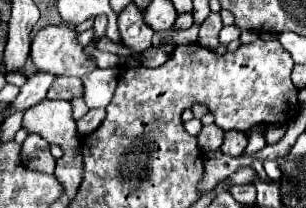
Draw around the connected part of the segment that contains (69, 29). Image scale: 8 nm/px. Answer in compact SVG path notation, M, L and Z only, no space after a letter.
M73 24L41 28L35 34L29 56L39 72L49 72L55 76L81 78L95 70L91 60L85 56L83 46L77 44Z

